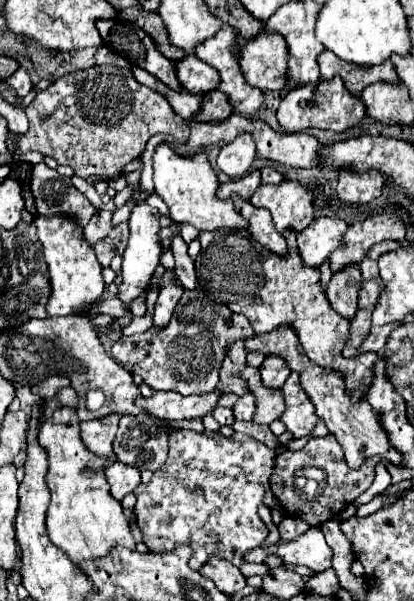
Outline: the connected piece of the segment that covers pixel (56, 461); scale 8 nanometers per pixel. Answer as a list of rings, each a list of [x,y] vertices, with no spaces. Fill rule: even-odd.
[[[61,407],[49,419],[43,421],[41,431],[39,431],[39,445],[47,451],[47,459],[49,459],[49,469],[45,475],[45,483],[51,491],[51,503],[47,509],[47,535],[63,553],[67,553],[67,557],[73,561],[75,567],[79,567],[79,563],[85,559],[107,555],[107,551],[115,545],[135,549],[135,539],[129,531],[129,521],[123,515],[123,507],[117,499],[111,497],[109,485],[105,481],[103,465],[107,463],[107,459],[91,455],[91,451],[87,451],[87,447],[83,445],[79,437],[79,423],[81,421],[77,417],[77,409]]]

